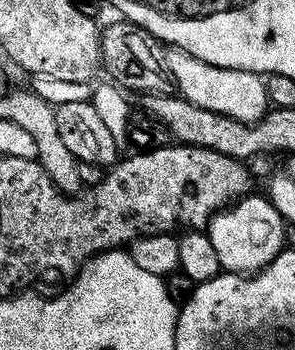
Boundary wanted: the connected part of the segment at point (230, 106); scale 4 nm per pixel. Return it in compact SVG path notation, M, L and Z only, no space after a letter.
M177 48L167 49L166 59L177 93L192 104L200 104L200 108L208 108L208 112L220 112L241 122L255 122L266 115L271 105L270 94L266 91L267 79L261 74L213 66Z

